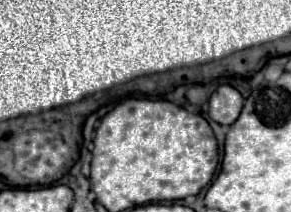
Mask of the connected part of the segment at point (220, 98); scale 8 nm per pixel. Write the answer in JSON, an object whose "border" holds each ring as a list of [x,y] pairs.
{"border":[[[229,84],[219,86],[209,98],[209,116],[219,124],[233,124],[243,108],[243,96]]]}

